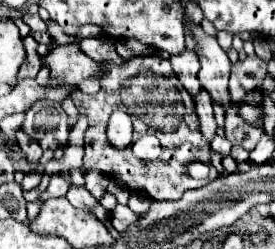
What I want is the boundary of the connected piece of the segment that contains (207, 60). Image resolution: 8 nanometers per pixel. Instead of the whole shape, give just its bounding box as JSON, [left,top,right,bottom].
[184,16,230,108]

